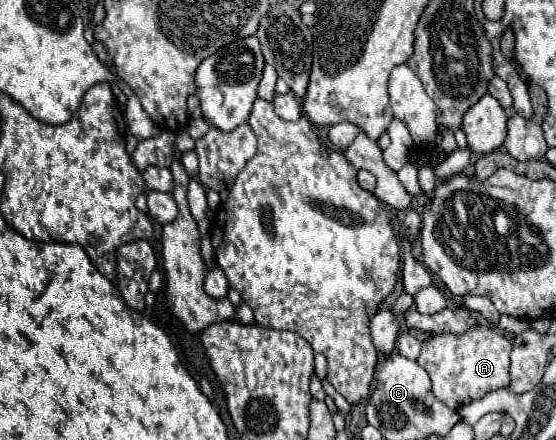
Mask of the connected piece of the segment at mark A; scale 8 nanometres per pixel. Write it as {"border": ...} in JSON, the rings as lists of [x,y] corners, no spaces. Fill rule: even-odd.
{"border":[[[474,325],[462,335],[454,333],[432,335],[428,341],[422,343],[418,365],[428,371],[432,379],[434,397],[444,405],[448,405],[450,409],[458,409],[466,403],[482,399],[490,391],[508,387],[510,351],[512,351],[512,341],[508,337],[486,325]]]}

